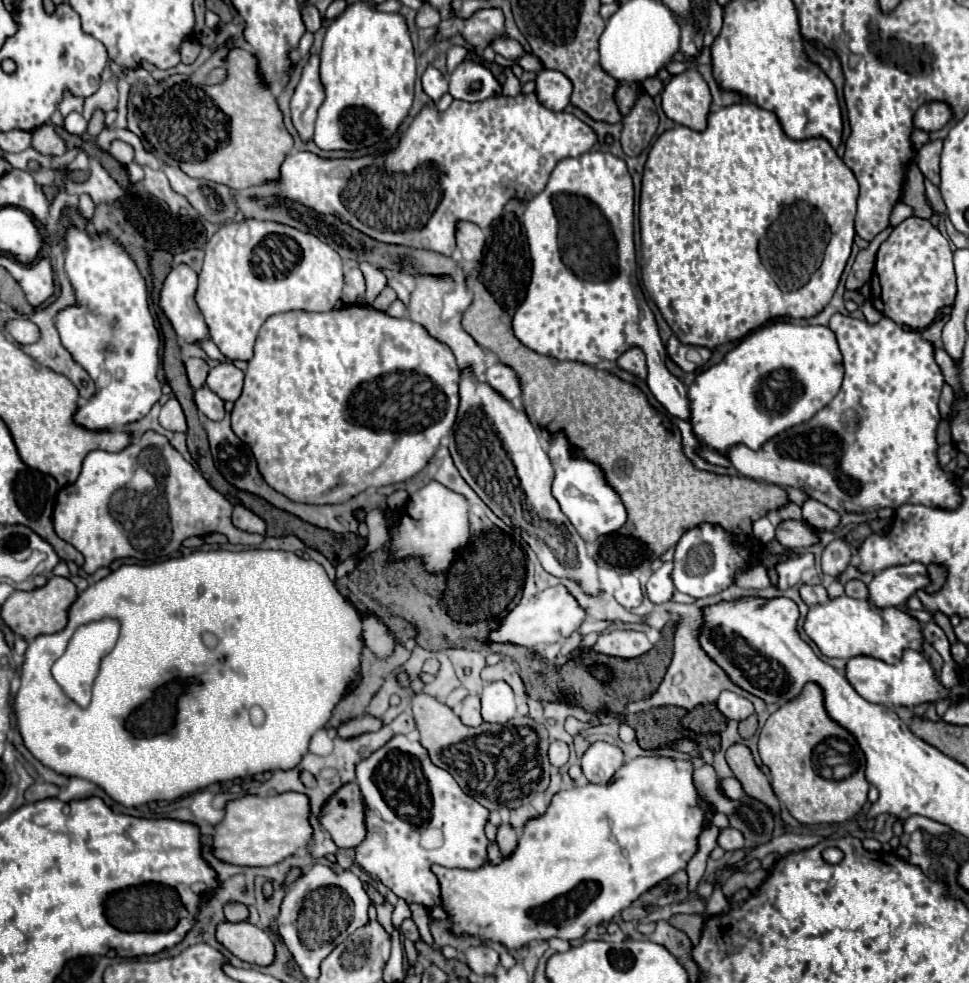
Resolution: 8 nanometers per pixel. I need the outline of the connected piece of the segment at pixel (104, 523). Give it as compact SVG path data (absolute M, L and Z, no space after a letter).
M146 432L120 454L92 450L84 458L78 480L58 492L52 522L56 534L82 552L84 572L94 574L118 558L164 560L180 548L184 538L212 532L226 534L230 544L258 546L262 536L236 528L230 514L232 504L166 438Z

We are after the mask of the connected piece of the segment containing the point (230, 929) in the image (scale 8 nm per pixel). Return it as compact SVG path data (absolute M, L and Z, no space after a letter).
M224 922L216 930L218 942L228 948L236 958L256 964L256 966L268 966L276 958L274 942L272 938L258 926L250 922Z

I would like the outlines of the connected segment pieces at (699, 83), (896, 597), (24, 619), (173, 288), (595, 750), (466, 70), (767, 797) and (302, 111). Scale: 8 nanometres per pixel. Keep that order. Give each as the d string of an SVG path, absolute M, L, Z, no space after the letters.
M694 66L674 76L662 92L662 108L666 116L694 130L706 128L710 102L712 96L708 84Z
M910 562L902 566L892 566L874 576L868 584L870 600L884 608L884 606L902 606L914 596L918 590L924 590L930 584L926 566L920 562Z
M52 576L46 586L24 592L16 590L2 606L2 618L4 622L20 636L24 636L28 642L32 642L40 634L54 634L60 632L68 624L68 610L76 602L76 586L62 576Z
M178 264L164 280L160 292L160 306L164 314L172 322L178 338L190 344L198 344L210 336L210 330L194 298L196 288L198 274L190 266Z
M594 742L582 756L582 770L592 784L608 784L614 772L624 764L624 760L626 756L618 746Z
M464 60L450 74L450 94L458 100L478 102L500 92L500 84L492 76L492 72L480 62Z
M740 742L732 744L726 752L726 762L734 770L736 778L742 782L746 794L754 796L756 800L762 800L764 804L770 804L770 808L774 808L774 814L778 814L780 802L778 802L766 774L756 766L750 748Z
M312 54L304 66L302 78L292 96L292 122L302 140L310 140L314 134L314 120L320 104L324 102L324 86L320 80L320 56Z

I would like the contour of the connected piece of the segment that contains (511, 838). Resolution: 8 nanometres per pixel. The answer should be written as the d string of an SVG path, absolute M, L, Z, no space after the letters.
M502 824L502 826L498 828L496 842L498 842L498 846L500 846L500 852L502 852L502 856L504 856L504 858L512 856L512 852L514 852L514 850L516 850L516 846L518 846L518 838L516 838L516 834L514 834L512 826L506 826L506 824Z

